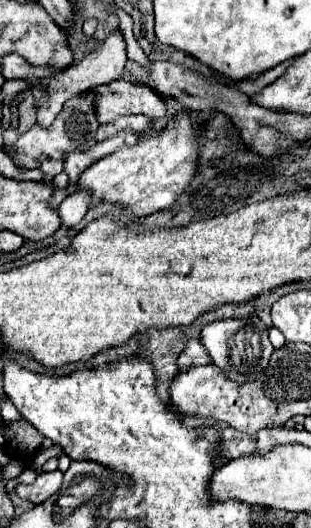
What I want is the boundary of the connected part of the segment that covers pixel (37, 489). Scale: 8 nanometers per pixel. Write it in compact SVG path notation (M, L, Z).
M52 471L52 473L38 473L36 481L32 485L18 485L16 493L22 499L32 501L34 505L46 501L50 495L54 495L62 485L62 473L60 471Z

